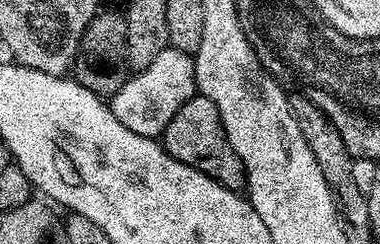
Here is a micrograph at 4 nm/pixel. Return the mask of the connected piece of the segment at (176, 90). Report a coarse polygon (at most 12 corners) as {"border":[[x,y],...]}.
{"border":[[169,46],[109,106],[153,139],[196,93],[194,58]]}

